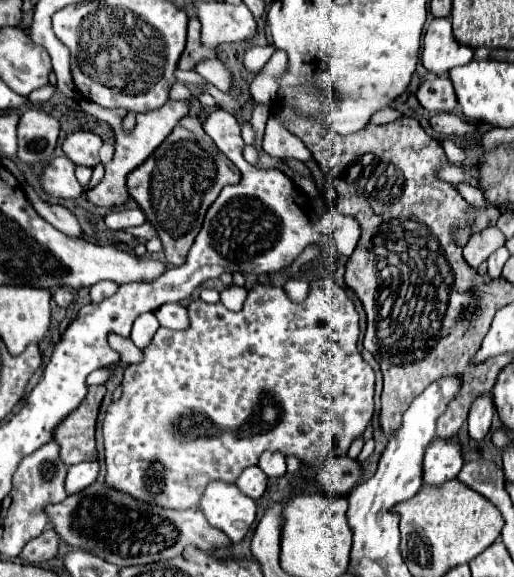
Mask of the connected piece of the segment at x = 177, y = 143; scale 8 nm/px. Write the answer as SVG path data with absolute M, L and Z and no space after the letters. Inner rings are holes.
M185 117L177 123L161 147L149 155L135 171L127 175L129 195L145 211L149 223L157 229L165 259L171 265L183 265L187 253L201 229L207 207L217 199L223 185L239 183L241 175L233 171L229 159L211 143L197 117Z

